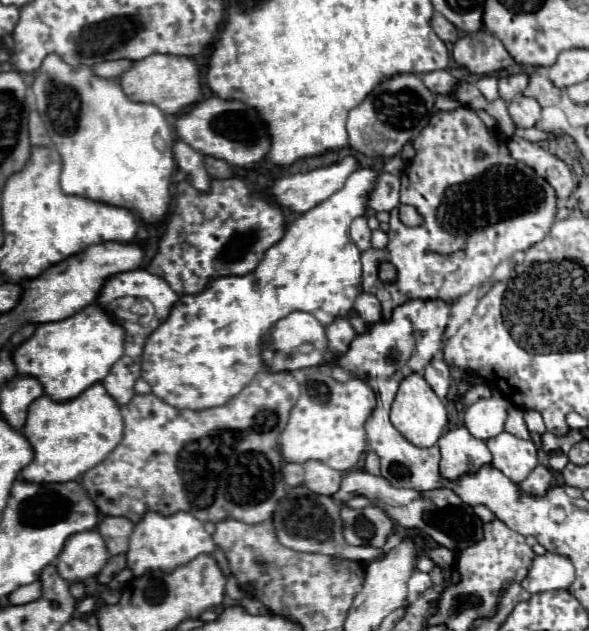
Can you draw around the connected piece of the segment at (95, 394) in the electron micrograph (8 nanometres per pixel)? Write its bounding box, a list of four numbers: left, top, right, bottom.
[21,383,123,483]

